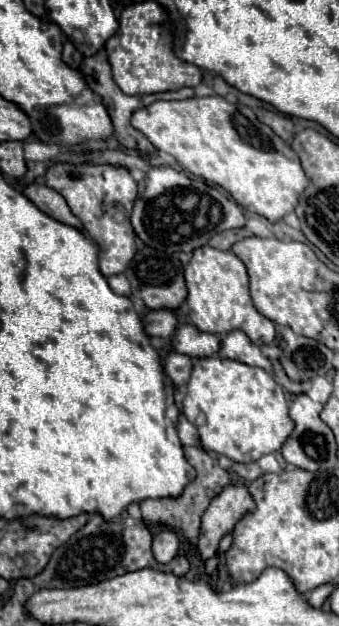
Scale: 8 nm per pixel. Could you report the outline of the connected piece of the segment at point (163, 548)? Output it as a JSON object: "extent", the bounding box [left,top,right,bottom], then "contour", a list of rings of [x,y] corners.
{"extent":[152,529,178,563],"contour":[[[172,529],[160,531],[152,541],[152,553],[158,563],[170,563],[178,553],[178,535]]]}

